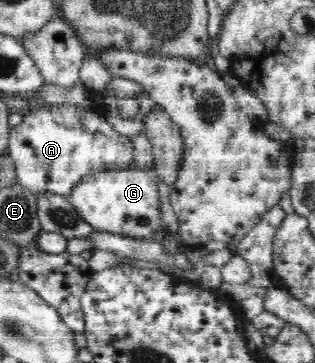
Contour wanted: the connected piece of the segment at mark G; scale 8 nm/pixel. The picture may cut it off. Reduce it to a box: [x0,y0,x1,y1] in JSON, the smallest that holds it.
[68,169,167,240]

